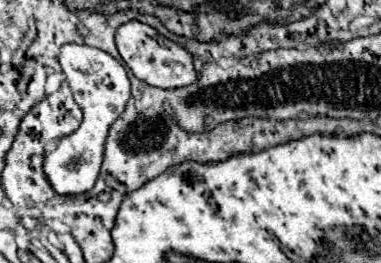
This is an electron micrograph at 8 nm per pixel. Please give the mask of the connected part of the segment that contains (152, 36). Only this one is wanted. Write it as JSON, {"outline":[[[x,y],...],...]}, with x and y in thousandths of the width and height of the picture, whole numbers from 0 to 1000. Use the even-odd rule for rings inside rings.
{"outline":[[[344,76],[344,84],[318,91],[302,122],[302,167],[312,183],[318,221],[344,259],[344,274],[365,304],[375,304],[396,327],[470,335],[486,319],[512,319],[522,304],[522,274],[512,259],[512,221],[475,167],[449,160],[444,144],[423,137],[407,106],[365,84],[365,76]]]}

